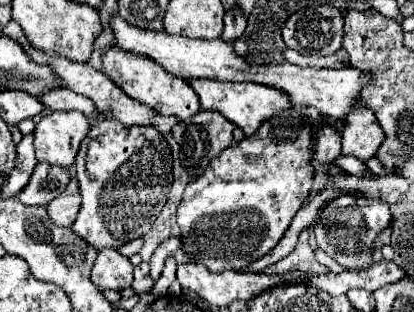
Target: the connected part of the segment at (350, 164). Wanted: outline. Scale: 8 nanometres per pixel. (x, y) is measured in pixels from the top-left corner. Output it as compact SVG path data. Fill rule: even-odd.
M339 154L339 156L335 158L335 164L341 166L343 170L347 170L347 172L353 172L353 174L363 174L363 170L367 170L367 168L365 168L365 162L361 162L361 160L355 158L355 156L343 156L343 154Z

